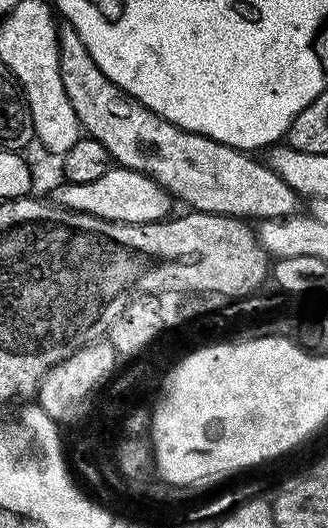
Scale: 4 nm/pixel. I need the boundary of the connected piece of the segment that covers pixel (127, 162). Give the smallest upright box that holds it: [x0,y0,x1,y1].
[58,24,300,220]

